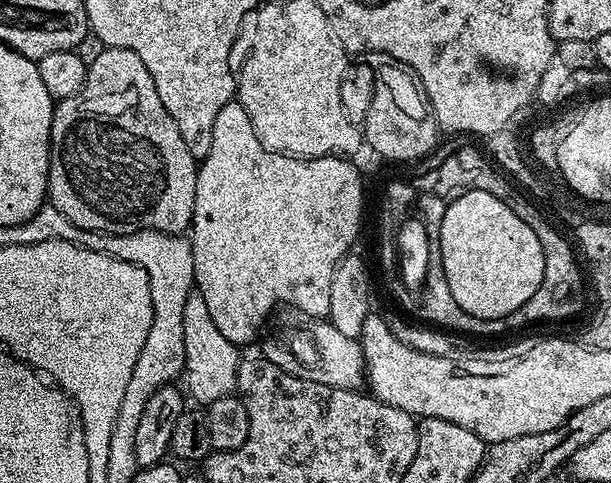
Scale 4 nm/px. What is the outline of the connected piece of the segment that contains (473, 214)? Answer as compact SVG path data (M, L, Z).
M470 190L456 200L447 201L440 227L440 253L448 292L454 294L456 307L466 310L473 321L500 320L510 315L518 310L518 306L534 298L534 290L538 290L542 282L544 251L542 242L538 242L538 234L534 234L534 230L506 206L506 202L482 190Z

